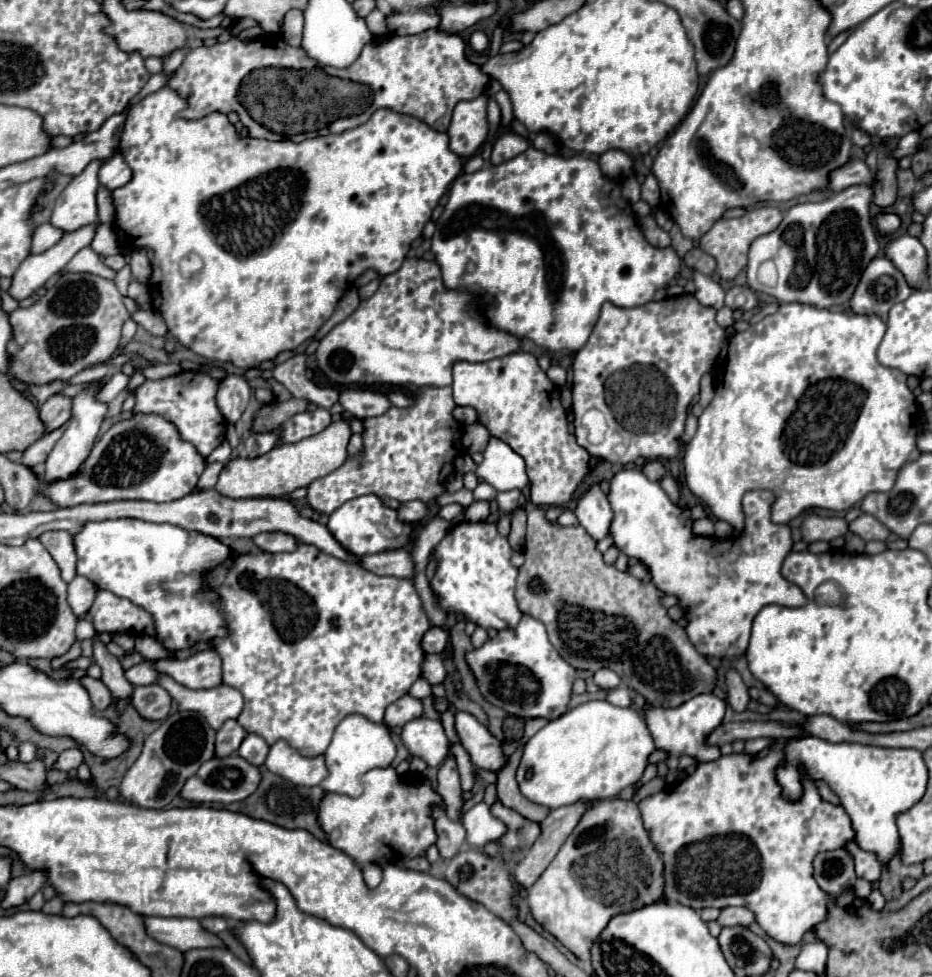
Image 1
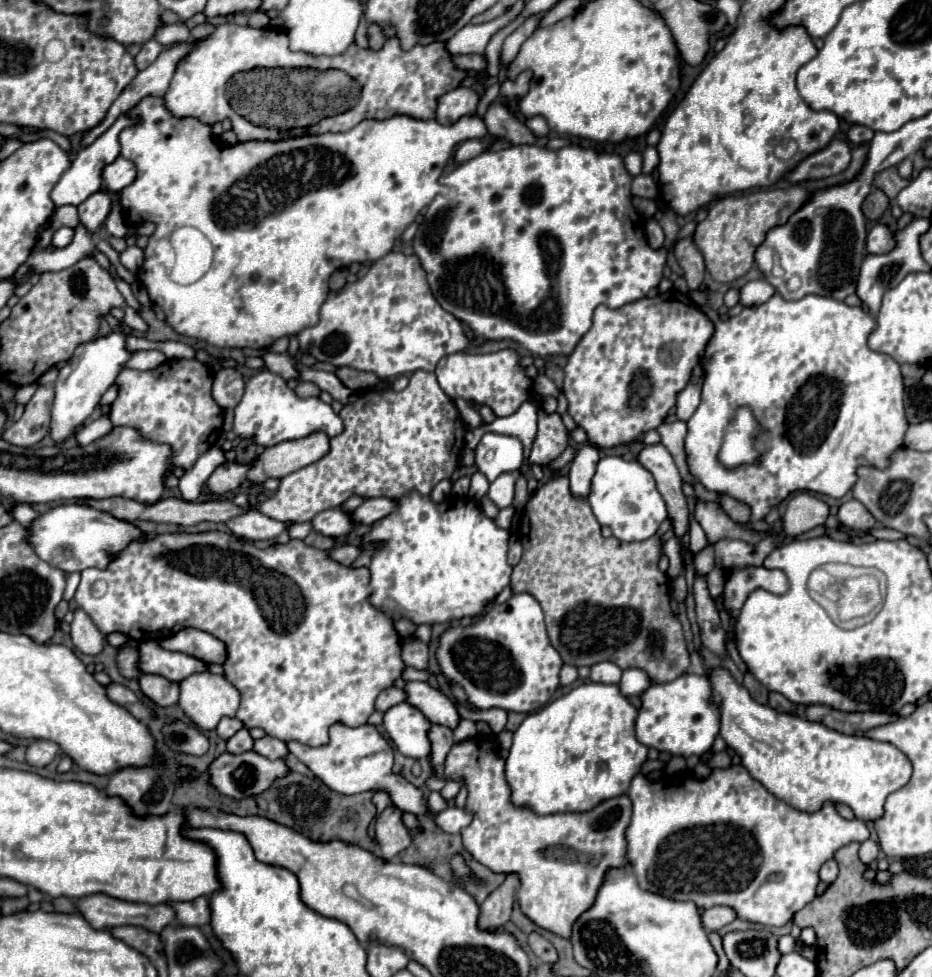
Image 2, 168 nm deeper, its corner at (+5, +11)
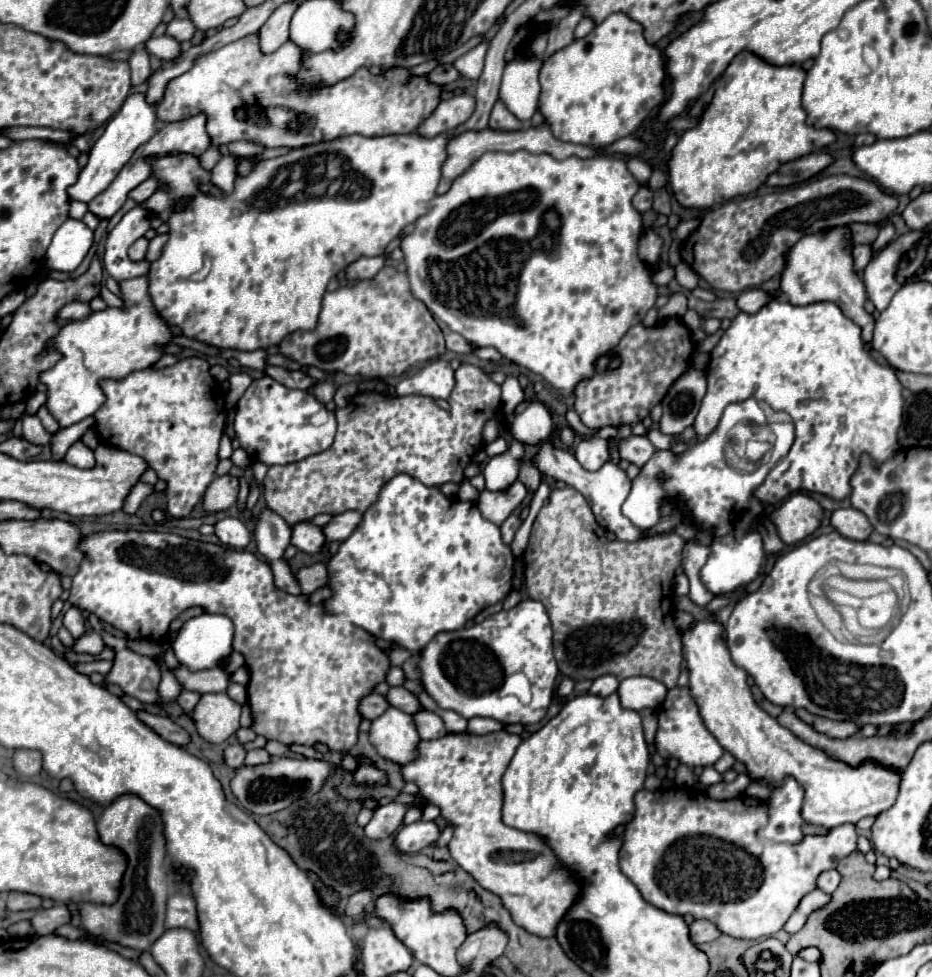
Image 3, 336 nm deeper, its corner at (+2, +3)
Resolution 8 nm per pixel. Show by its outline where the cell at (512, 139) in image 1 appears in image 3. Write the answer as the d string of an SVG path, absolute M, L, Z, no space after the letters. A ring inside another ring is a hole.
M497 102L493 106L493 112L491 112L491 118L489 118L489 128L493 130L521 130L523 124L505 108L503 102Z

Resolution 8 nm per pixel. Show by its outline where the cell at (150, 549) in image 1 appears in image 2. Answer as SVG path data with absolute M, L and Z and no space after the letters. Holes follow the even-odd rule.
M62 504L42 512L36 520L32 520L28 532L30 534L26 536L26 540L34 546L34 552L44 562L68 574L82 572L84 568L90 566L106 568L110 556L124 550L130 540L142 536L142 532L136 526L118 520L106 512L94 510L90 506L78 506L78 504Z

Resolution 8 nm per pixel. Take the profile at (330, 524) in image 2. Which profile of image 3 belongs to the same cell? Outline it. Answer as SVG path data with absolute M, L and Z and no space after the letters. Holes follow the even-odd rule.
M303 522L293 528L291 544L295 544L301 552L311 552L311 554L321 552L325 542L327 542L327 538L325 538L323 528L313 522Z

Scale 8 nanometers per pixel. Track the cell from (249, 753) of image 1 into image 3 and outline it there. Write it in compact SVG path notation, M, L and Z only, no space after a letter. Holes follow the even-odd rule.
M231 744L225 748L225 762L231 768L241 768L243 760L245 760L245 748L241 744Z

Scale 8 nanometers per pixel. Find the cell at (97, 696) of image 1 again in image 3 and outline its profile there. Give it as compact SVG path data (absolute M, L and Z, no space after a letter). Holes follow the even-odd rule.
M137 710L137 718L143 724L147 724L149 728L153 728L161 738L165 738L167 742L171 742L175 746L185 746L189 742L187 732L181 726L177 726L175 722L171 722L167 716L157 716L147 710Z

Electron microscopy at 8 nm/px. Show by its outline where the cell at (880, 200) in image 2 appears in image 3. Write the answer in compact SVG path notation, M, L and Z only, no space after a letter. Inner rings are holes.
M855 222L851 226L853 244L871 244L879 234L879 226L881 224L859 224L859 222Z

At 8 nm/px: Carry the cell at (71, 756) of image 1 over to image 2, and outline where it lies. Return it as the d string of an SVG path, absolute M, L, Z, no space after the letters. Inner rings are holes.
M36 740L26 748L26 762L30 766L46 766L58 754L58 746L50 740Z

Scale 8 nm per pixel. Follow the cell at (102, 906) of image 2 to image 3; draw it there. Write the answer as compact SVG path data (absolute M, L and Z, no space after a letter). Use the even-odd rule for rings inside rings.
M55 904L53 908L49 910L39 910L33 918L31 918L31 924L35 928L35 932L41 936L41 934L51 934L55 932L59 926L63 924L69 924L71 922L71 912L65 904Z

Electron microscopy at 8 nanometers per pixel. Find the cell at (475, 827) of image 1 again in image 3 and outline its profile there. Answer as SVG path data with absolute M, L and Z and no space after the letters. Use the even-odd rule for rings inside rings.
M419 820L419 822L413 822L409 826L405 826L395 842L399 846L401 852L419 852L431 844L435 844L439 840L439 826L431 820L431 822L425 822L425 820Z

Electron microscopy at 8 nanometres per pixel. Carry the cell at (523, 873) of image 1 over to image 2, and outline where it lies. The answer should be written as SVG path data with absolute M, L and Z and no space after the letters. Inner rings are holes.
M508 874L504 884L498 886L480 906L480 918L478 928L488 932L498 932L504 928L504 924L510 920L512 914L512 900L514 892L518 890L518 876Z

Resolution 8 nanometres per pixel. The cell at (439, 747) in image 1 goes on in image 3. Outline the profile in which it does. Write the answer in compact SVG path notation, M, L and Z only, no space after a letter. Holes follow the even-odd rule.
M387 708L379 718L373 720L369 738L377 748L379 756L399 764L409 764L419 756L419 734L411 716L397 708Z

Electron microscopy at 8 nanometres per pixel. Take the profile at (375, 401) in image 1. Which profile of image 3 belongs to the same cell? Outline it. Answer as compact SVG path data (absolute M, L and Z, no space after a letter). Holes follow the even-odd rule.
M267 366L265 370L267 376L271 376L273 380L281 382L287 388L299 388L299 390L309 390L311 386L317 384L315 378L311 378L309 374L301 372L301 370L287 370L287 368L279 368L279 366Z

